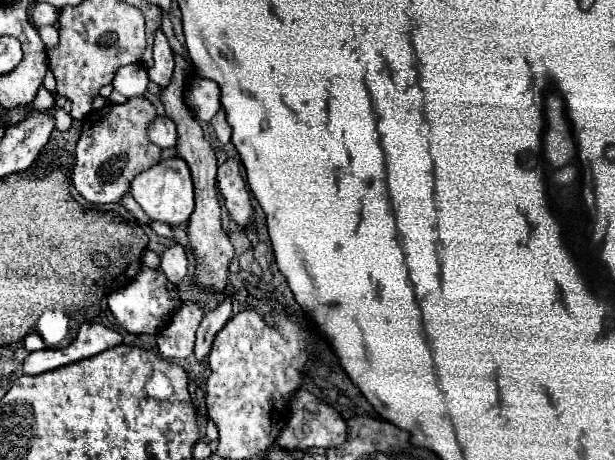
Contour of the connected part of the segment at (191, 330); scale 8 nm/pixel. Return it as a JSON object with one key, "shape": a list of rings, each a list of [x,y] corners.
{"shape":[[[182,304],[170,324],[158,334],[158,348],[164,358],[188,358],[194,352],[196,328],[204,308],[198,304]]]}

